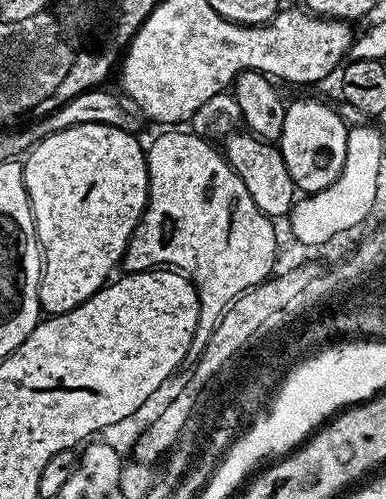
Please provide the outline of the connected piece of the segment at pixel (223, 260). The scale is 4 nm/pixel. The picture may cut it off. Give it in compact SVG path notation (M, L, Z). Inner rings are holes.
M174 128L169 132L162 132L158 139L146 150L146 171L148 172L148 184L150 185L150 193L146 195L146 211L142 213L142 219L136 224L136 228L132 232L132 236L126 245L126 254L122 257L120 263L121 269L126 272L150 272L155 268L173 268L187 276L189 276L198 291L198 331L192 336L192 344L188 344L188 352L186 353L185 364L178 367L176 371L176 382L186 386L196 374L195 367L204 356L204 348L212 340L212 332L216 332L216 328L220 324L220 320L224 316L227 308L240 297L245 290L250 290L253 286L258 286L265 282L267 278L275 273L274 257L278 254L278 234L274 231L275 223L265 214L260 212L260 208L256 208L256 204L252 200L252 196L248 196L248 188L244 188L244 180L240 180L240 176L236 176L236 172L226 163L225 157L221 153L218 154L209 146L205 137L199 136L193 132L181 134L181 129Z

